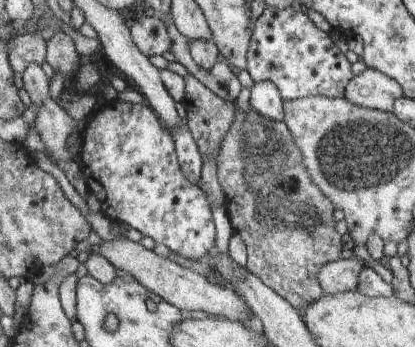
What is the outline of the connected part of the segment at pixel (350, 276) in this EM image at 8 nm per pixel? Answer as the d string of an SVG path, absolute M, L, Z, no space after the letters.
M349 258L331 261L321 266L317 280L323 289L323 294L334 294L358 287L358 275L365 267L361 259Z

